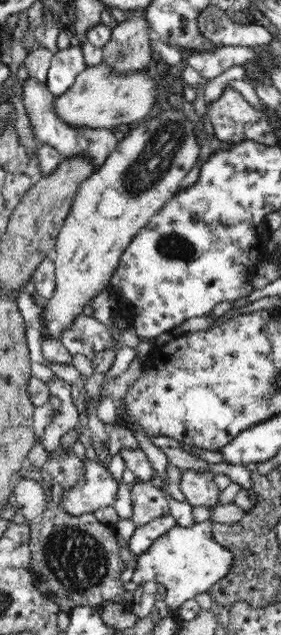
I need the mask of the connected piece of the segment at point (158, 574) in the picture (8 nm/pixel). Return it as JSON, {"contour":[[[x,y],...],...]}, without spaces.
{"contour":[[[208,520],[191,527],[176,525],[160,536],[144,553],[138,555],[132,583],[142,585],[156,581],[166,588],[164,602],[169,611],[176,610],[198,593],[209,591],[212,584],[223,578],[233,562],[232,552],[213,537]]]}

